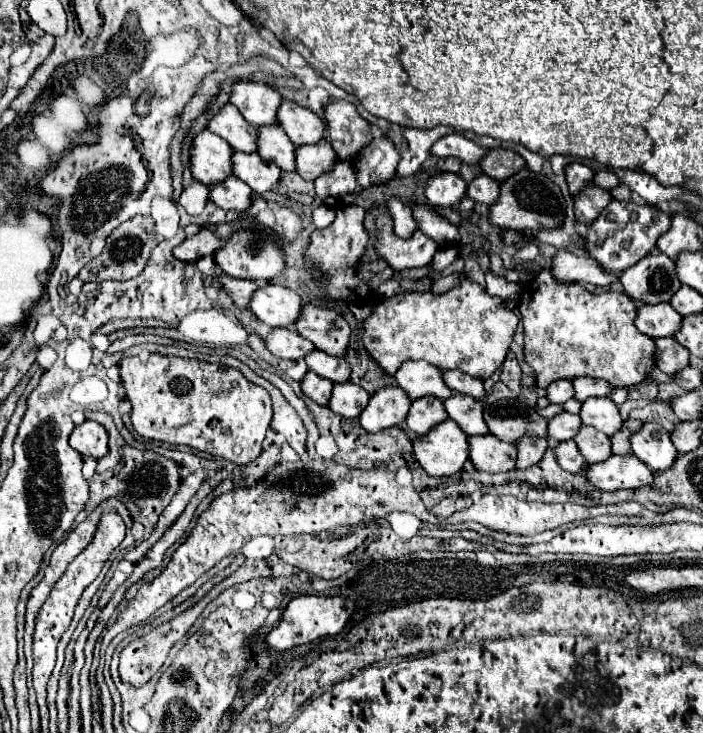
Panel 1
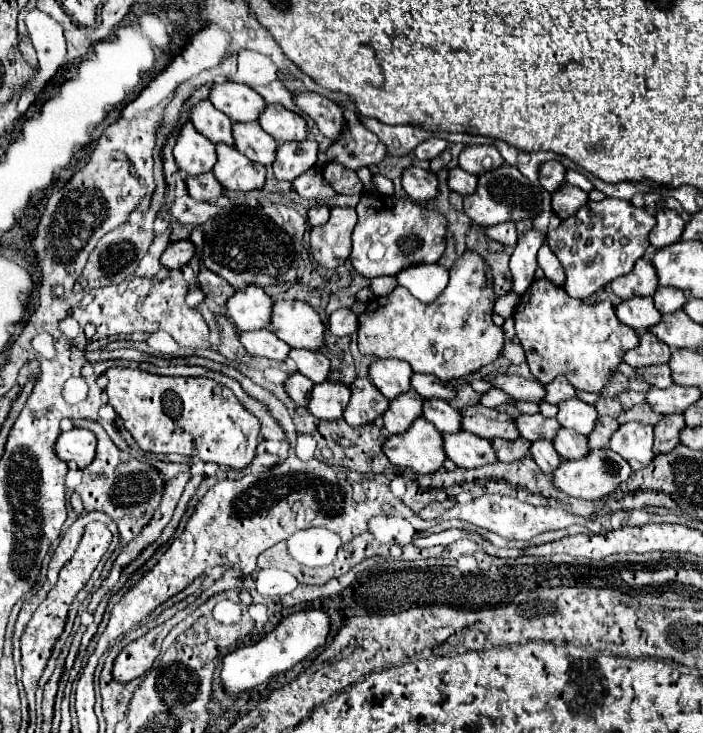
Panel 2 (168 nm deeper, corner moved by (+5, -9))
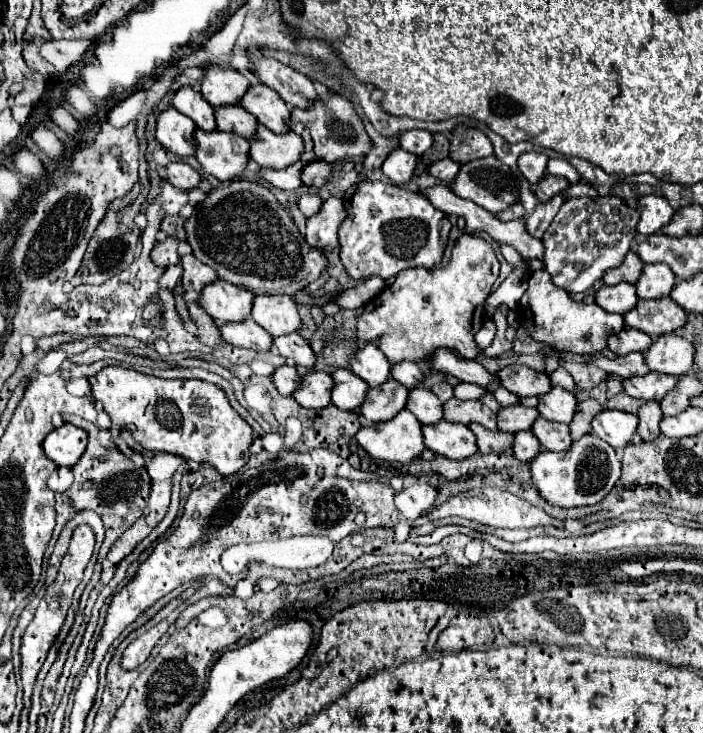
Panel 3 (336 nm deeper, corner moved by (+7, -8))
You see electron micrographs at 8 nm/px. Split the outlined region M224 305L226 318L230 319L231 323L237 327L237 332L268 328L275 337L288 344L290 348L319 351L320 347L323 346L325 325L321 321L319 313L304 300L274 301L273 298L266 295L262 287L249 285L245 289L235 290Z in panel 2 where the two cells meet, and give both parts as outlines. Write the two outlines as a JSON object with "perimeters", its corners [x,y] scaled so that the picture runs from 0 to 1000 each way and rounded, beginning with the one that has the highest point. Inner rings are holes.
{"perimeters":[[[[354,389],[334,396],[319,416],[321,434],[337,446],[337,453],[366,452],[384,442],[388,407],[370,390]]],[[[388,409],[380,447],[413,475],[454,479],[461,468],[461,445],[454,427],[432,409]]]]}

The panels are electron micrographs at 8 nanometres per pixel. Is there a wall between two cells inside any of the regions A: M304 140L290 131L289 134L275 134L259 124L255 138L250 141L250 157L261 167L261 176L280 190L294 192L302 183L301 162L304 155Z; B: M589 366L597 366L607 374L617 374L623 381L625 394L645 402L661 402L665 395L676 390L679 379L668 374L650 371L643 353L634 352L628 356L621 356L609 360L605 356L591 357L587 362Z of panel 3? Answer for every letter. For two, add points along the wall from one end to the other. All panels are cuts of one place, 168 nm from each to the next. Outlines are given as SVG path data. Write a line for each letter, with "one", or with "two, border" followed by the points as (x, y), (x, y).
A: two, border (300, 161), (296, 161), (283, 169), (261, 167)
B: two, border (651, 372), (637, 375), (623, 379)

